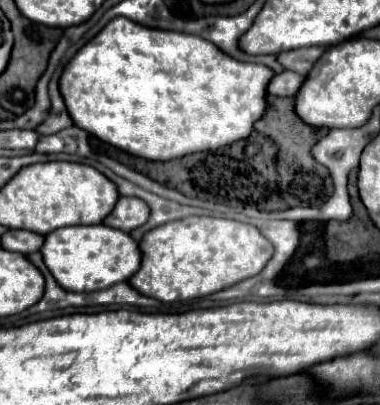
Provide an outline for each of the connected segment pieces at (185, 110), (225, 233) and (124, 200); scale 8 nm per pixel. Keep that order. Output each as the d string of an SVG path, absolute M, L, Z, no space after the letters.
M117 17L75 53L63 69L59 87L77 127L135 157L169 161L245 139L253 123L265 111L265 83L269 83L271 77L273 71L265 65L235 61L197 35L149 29L125 17Z
M185 217L177 223L161 225L143 235L143 239L139 241L139 249L141 249L141 267L129 279L129 283L135 291L141 291L141 295L159 299L163 303L205 297L225 287L231 287L243 279L257 275L273 255L271 243L259 233L257 227L219 217Z
M119 197L115 209L103 219L103 225L109 225L121 231L131 231L143 225L147 217L149 217L149 207L145 201L137 197Z

